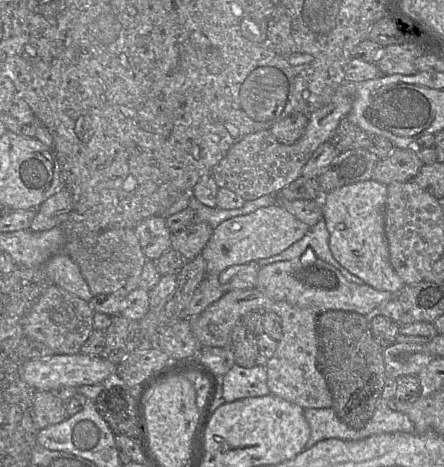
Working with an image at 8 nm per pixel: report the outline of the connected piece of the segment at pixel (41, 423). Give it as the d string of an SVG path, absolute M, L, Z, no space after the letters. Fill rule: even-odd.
M36 391L32 407L33 422L39 430L68 418L65 403L50 391Z

